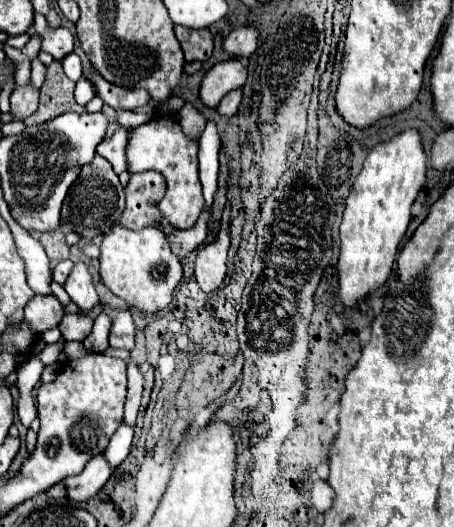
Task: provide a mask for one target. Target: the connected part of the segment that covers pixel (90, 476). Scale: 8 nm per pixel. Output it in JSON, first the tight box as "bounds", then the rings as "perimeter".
{"bounds":[64,454,114,502],"perimeter":[[[104,454],[94,456],[80,474],[64,480],[64,484],[68,486],[68,498],[82,502],[96,496],[112,474],[114,468],[104,460]]]}

